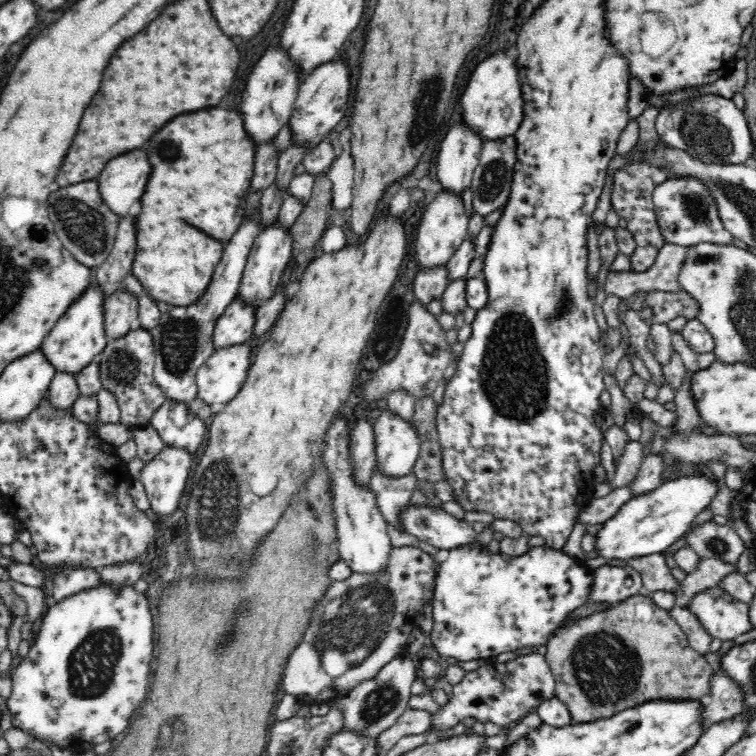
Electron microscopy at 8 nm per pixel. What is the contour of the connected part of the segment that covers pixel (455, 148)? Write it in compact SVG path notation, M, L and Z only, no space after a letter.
M462 120L449 128L436 162L436 176L442 190L462 197L471 186L482 147L480 137L474 135Z

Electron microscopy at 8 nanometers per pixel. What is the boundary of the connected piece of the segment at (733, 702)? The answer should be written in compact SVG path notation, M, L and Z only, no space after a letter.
M716 669L710 686L710 694L701 700L703 710L700 712L700 717L704 730L713 724L731 719L743 711L742 691L734 679Z

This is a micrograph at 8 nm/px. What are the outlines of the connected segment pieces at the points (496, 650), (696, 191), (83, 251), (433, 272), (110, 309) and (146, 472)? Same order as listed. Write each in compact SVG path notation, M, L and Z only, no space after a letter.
M468 544L450 551L448 558L439 564L432 600L433 648L442 656L456 660L489 660L502 652L527 651L531 646L547 644L550 634L568 623L568 616L587 602L592 586L592 571L569 558L561 550L540 546L516 558L489 554L480 544Z
M674 176L659 184L653 192L652 202L656 224L664 244L691 247L703 242L718 245L736 244L735 238L725 229L721 221L718 203L711 190L695 176Z
M96 179L77 182L52 192L48 196L48 217L64 248L85 266L99 267L112 252L118 215L102 203Z
M446 268L426 269L418 271L413 281L415 300L426 307L432 300L440 300L448 286Z
M122 288L105 298L103 328L109 340L118 340L126 336L132 329L136 330L140 328L138 324L138 306L139 300Z
M165 446L162 452L140 470L151 509L159 516L178 510L192 471L193 456L182 449Z

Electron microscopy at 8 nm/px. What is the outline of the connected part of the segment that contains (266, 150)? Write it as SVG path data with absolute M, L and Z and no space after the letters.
M274 140L256 147L254 174L251 177L250 193L264 192L274 185L277 177L277 160Z

